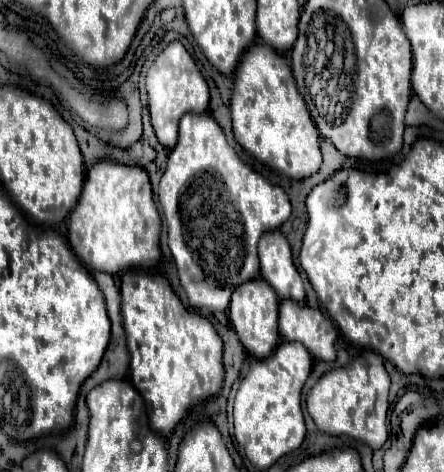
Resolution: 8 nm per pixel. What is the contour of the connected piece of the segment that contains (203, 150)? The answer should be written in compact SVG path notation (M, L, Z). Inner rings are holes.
M207 112L185 114L181 118L177 146L169 152L167 170L159 182L159 202L169 226L169 248L187 300L193 308L207 308L211 312L227 310L233 290L245 280L259 276L257 242L261 234L277 230L291 216L291 204L283 188L269 184L261 174L241 162L221 126Z

